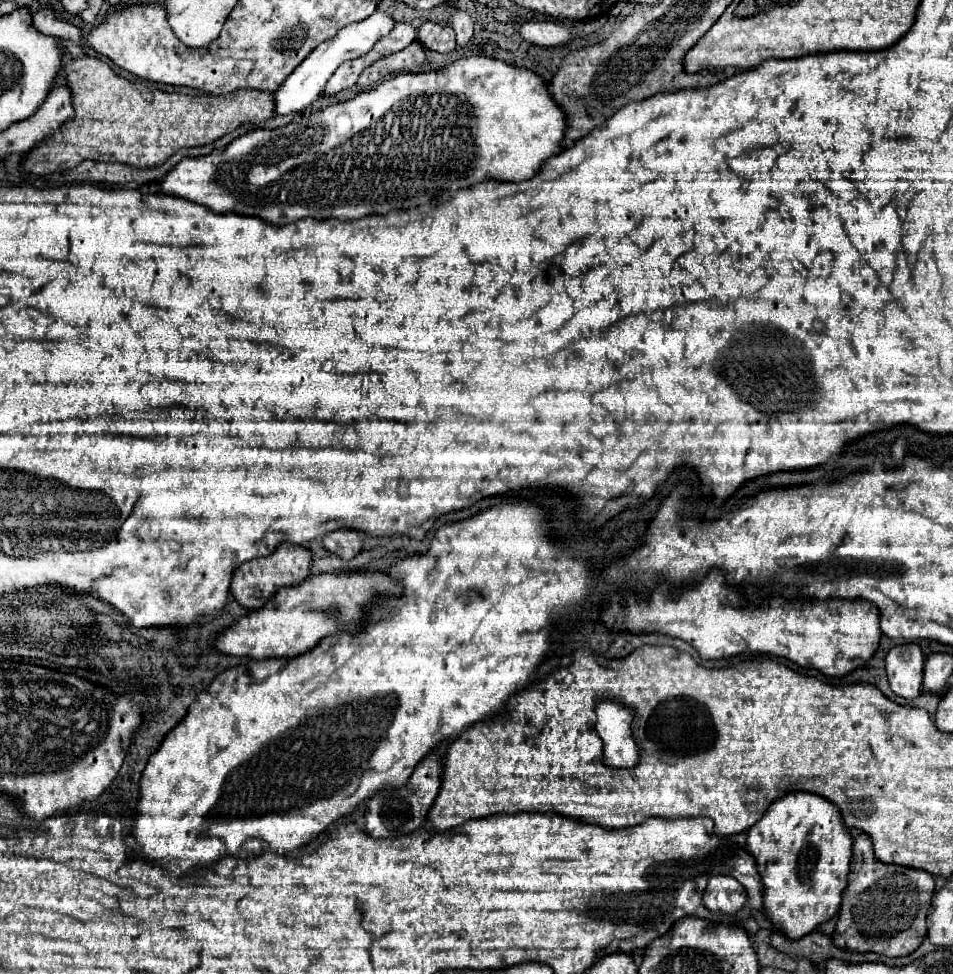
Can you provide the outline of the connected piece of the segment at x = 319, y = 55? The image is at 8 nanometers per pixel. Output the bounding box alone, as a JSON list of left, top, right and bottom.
[275,11,395,115]

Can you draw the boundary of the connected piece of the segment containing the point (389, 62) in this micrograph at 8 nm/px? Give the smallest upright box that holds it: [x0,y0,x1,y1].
[357,41,427,87]

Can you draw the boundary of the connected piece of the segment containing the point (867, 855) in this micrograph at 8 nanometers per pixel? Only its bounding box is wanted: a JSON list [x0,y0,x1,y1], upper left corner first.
[833,831,935,957]

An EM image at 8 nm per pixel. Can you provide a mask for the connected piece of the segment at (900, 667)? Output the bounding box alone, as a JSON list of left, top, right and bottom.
[885,643,925,699]

